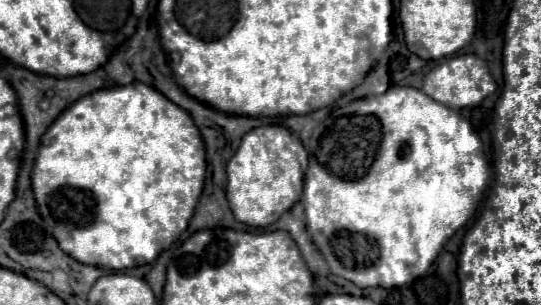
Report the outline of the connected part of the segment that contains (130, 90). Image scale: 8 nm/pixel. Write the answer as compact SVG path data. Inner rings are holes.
M143 82L103 88L93 94L87 94L87 96L79 98L75 104L71 104L41 136L39 154L37 154L33 172L31 172L33 194L35 194L39 212L45 220L47 228L51 228L49 232L59 242L59 248L65 254L69 254L71 258L75 258L81 264L91 264L91 266L101 266L101 268L111 268L111 270L135 268L135 266L151 264L163 250L167 250L181 236L181 232L187 230L187 224L193 216L193 210L195 210L197 200L203 190L207 167L205 156L205 146L203 146L197 126L193 124L193 118L183 108L173 104L169 98L159 94L155 88L151 88Z

